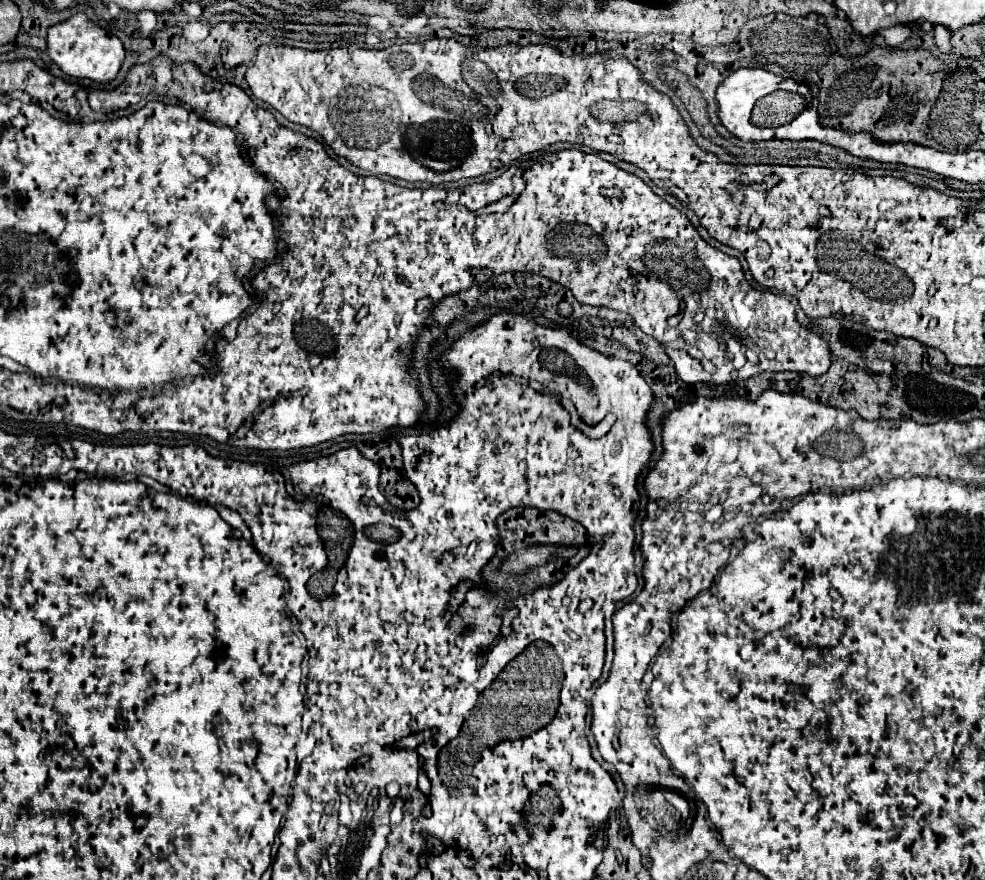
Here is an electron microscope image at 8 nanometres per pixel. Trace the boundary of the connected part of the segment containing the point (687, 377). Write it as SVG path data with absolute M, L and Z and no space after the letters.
M666 349L678 377L686 383L708 383L708 373L702 369L702 365L692 359L684 350Z

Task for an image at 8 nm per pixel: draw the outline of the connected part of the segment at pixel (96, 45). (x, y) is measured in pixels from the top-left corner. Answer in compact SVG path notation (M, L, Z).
M76 13L70 19L56 23L48 29L48 39L46 39L46 53L50 59L68 75L72 77L86 77L98 83L108 83L112 81L120 65L124 61L124 45L116 35L106 33L100 25L90 21L86 13Z

